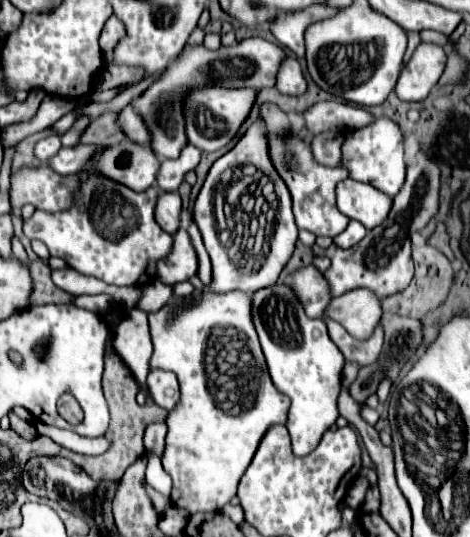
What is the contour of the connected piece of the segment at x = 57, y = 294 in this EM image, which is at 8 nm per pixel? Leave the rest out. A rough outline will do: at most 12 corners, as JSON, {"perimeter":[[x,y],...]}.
{"perimeter":[[33,261],[33,305],[71,303],[75,295],[55,287],[49,265]]}

